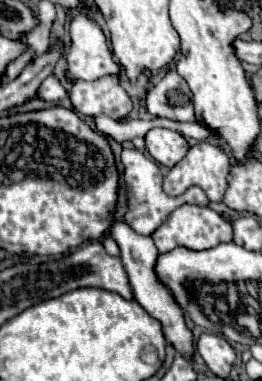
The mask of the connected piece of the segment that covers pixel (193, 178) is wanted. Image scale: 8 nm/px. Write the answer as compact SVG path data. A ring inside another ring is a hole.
M199 142L199 144L191 146L189 152L187 152L187 156L169 170L169 174L167 174L165 180L163 180L163 190L165 190L169 196L179 196L179 194L183 194L189 186L199 186L199 188L207 194L207 198L209 198L211 202L221 202L221 200L223 200L223 194L225 194L225 190L227 190L229 168L231 168L229 156L227 156L219 146L209 144L209 142Z

